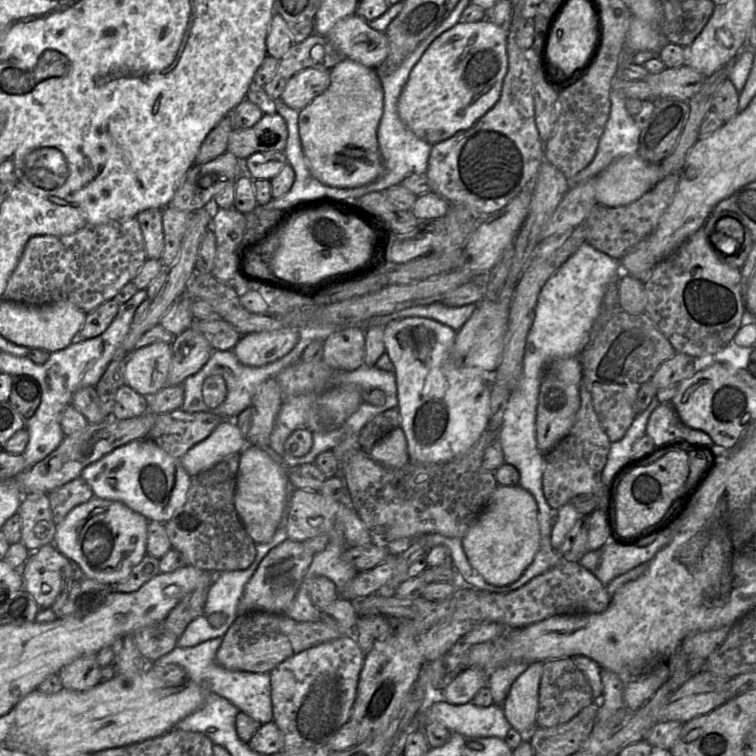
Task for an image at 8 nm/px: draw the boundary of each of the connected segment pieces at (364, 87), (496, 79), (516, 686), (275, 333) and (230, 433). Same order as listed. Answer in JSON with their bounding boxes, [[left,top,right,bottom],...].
[[299,59,384,188],[397,18,508,145],[502,663,543,736],[232,328,299,366],[179,419,247,478]]

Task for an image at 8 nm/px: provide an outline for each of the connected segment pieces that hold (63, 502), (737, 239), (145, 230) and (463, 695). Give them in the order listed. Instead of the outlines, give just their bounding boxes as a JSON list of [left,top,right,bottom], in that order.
[[49,478,94,524],[710,214,745,256],[136,208,164,260],[442,667,488,704]]

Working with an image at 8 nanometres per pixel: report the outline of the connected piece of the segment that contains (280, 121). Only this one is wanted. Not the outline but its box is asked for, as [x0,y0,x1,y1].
[227,113,288,162]

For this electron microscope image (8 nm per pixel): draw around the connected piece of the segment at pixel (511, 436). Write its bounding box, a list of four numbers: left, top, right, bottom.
[494,243,621,593]

